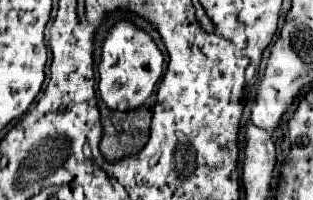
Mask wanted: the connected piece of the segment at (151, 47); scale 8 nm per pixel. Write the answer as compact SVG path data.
M118 20L102 42L102 54L98 64L98 90L108 108L118 108L124 102L146 102L164 72L164 54L156 46L150 34L140 30L130 20Z

